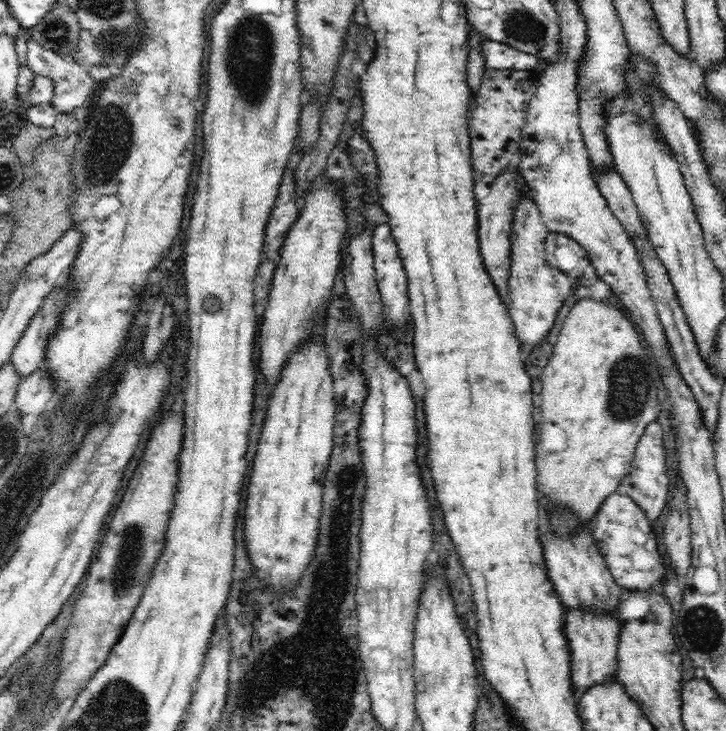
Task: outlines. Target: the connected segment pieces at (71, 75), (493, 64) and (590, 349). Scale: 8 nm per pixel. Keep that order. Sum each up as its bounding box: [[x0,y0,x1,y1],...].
[[27,37,96,113],[483,39,538,70],[534,298,662,532]]

